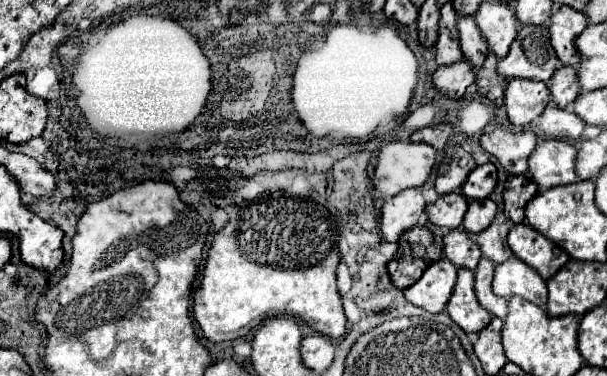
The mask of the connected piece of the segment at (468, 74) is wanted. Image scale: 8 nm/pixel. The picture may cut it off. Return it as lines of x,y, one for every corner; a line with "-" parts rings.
467,59
447,67
439,67
433,73
433,87
451,99
461,99
465,95
465,89
473,81
475,81
475,71
471,63
467,63

